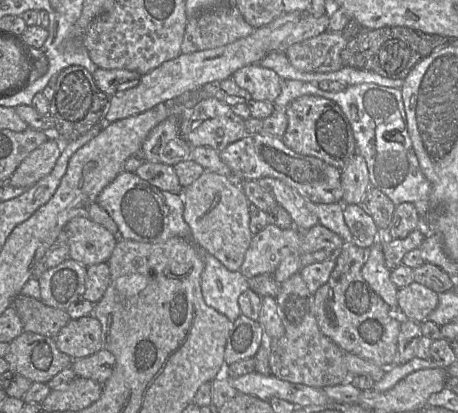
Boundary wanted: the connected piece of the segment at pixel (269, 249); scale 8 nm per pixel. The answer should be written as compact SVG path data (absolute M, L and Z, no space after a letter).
M267 225L252 236L240 272L245 278L273 274L287 256L296 252L301 243L301 232L294 227L282 229Z

